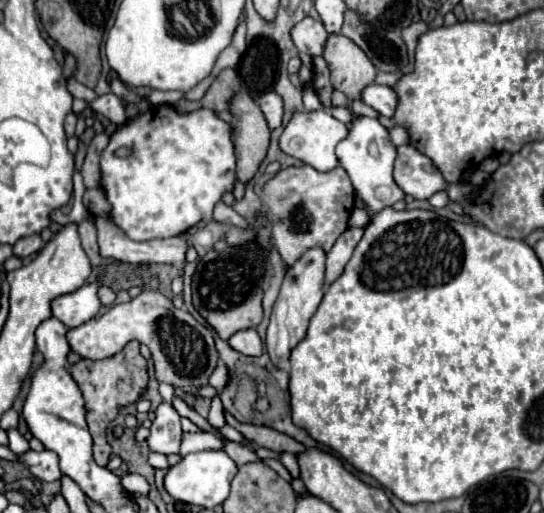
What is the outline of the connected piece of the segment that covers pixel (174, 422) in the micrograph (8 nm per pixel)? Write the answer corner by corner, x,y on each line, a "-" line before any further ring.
160,384
160,396
162,396
162,404
154,412
156,418
150,426
150,436
146,442
150,446
150,452
170,456
170,454
178,454
182,428
180,428
180,416
172,406
174,388
170,384

